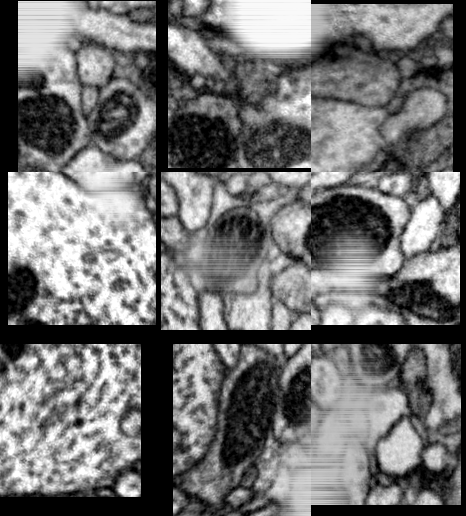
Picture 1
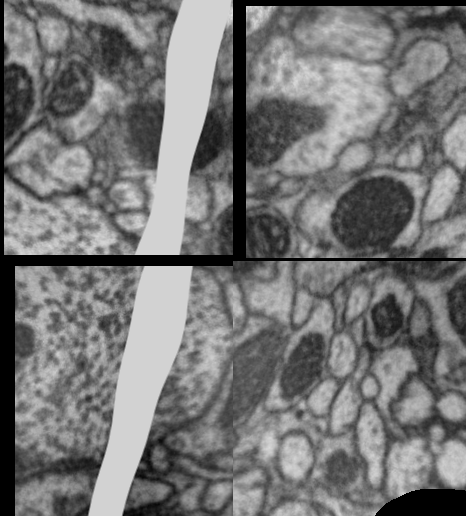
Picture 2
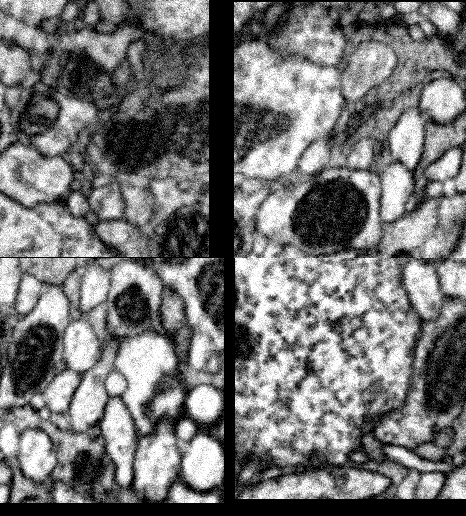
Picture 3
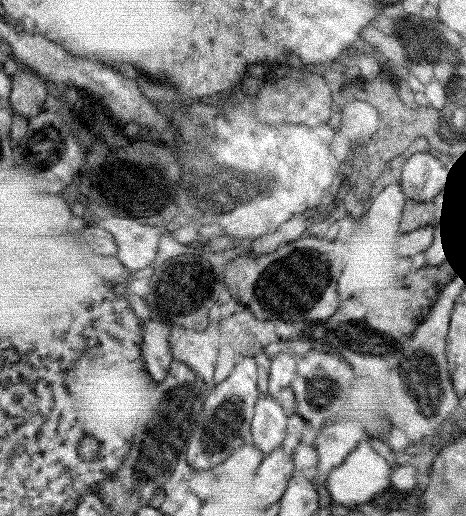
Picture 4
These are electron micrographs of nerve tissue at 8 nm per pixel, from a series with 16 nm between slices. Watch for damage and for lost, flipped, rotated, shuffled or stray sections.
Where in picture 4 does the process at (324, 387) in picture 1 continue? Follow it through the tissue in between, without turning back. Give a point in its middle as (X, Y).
(268, 430)

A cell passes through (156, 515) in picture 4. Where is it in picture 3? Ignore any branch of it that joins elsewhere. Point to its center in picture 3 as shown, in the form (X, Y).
(429, 451)

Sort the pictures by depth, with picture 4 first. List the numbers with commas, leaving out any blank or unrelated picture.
4, 1, 2, 3

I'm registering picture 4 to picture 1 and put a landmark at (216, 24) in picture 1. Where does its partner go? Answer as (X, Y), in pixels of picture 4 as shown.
(154, 71)

